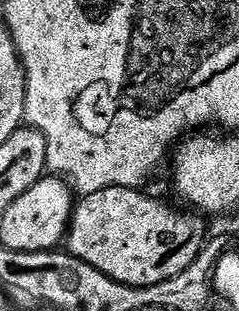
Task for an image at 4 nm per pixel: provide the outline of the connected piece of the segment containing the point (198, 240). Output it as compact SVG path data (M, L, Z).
M108 187L104 191L85 194L73 206L73 217L68 232L69 252L84 259L84 263L96 267L96 271L104 271L104 275L125 285L147 289L152 287L152 283L164 283L164 279L180 275L184 267L191 265L208 240L206 225L201 221L203 218L189 208L181 208L177 209L176 206L169 205L158 197L149 197L142 189Z

